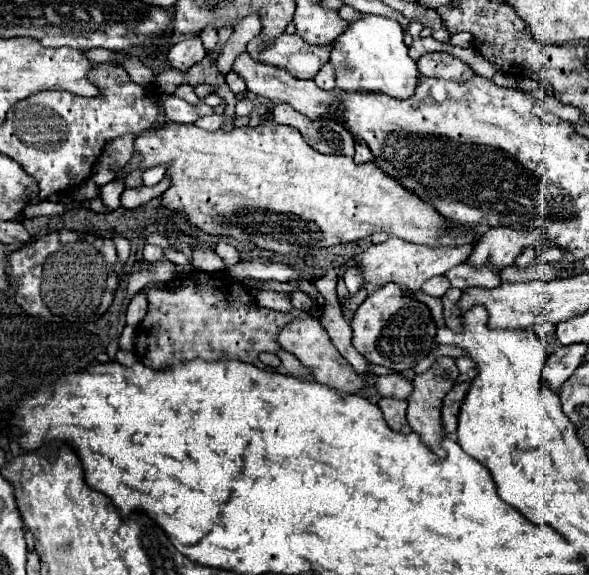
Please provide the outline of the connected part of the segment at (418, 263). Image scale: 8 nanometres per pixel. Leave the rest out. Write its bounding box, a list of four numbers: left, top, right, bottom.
[356,236,474,292]

